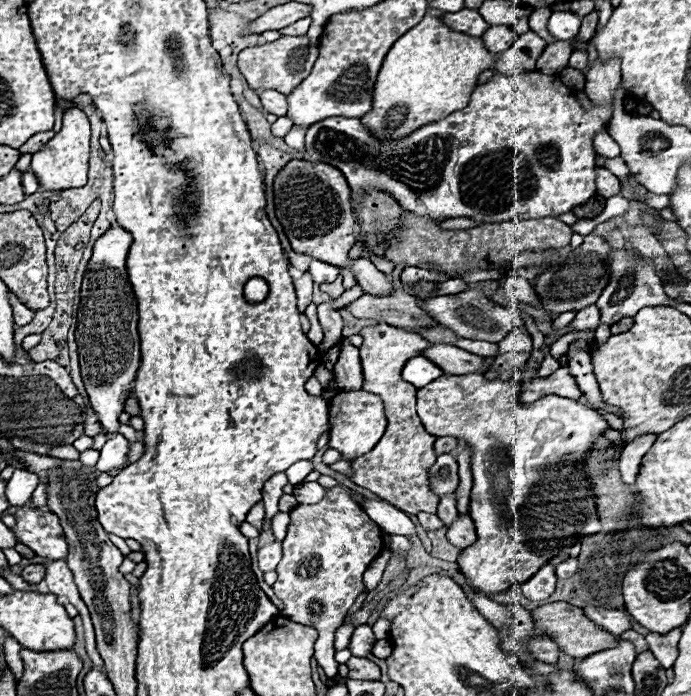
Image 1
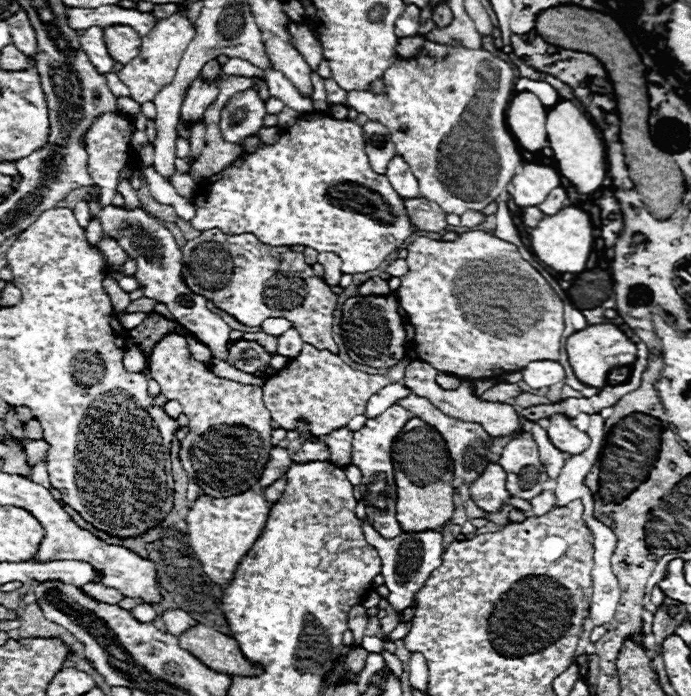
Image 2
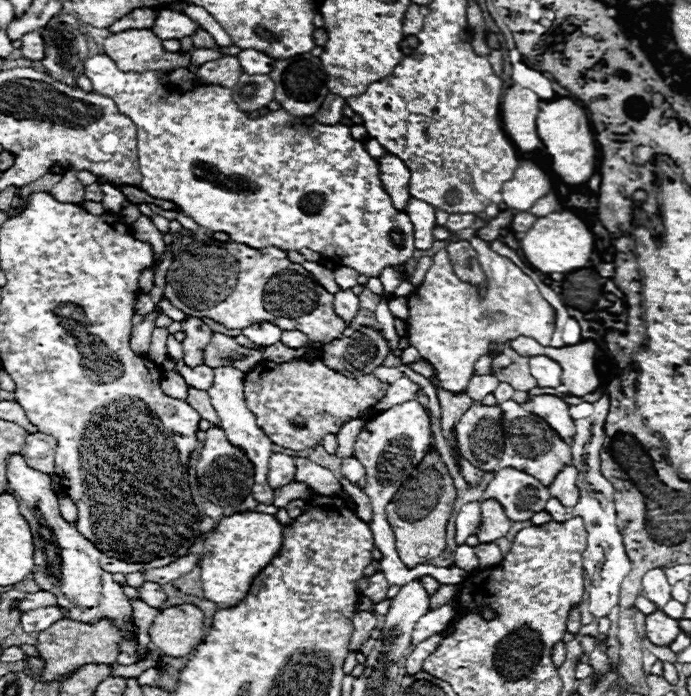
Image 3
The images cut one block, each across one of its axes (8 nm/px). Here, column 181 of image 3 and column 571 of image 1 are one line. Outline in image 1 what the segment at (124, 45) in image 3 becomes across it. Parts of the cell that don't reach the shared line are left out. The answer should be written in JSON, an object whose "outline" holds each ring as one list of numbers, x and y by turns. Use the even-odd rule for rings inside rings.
{"outline":[[574,50,574,54,570,56,570,68,584,70,586,64,588,64,588,54,584,50]]}

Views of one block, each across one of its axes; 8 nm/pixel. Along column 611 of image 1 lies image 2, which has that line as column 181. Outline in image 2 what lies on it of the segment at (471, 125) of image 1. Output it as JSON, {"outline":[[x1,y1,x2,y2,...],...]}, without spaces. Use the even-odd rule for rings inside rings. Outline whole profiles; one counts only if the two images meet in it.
{"outline":[[200,76,192,82,190,90,184,99,181,108,181,118,188,124,196,124,204,120,204,112,210,104,214,104,214,100,218,98,220,88,218,88,218,80,214,82,206,82]]}

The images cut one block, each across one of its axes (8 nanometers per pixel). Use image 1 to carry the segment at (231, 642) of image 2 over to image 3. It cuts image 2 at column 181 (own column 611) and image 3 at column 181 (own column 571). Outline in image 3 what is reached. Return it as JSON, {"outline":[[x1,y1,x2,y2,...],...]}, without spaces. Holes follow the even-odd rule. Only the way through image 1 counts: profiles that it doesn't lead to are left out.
{"outline":[[192,604,170,606,158,612,150,626,152,644,168,656,186,656,204,638,204,614]]}

